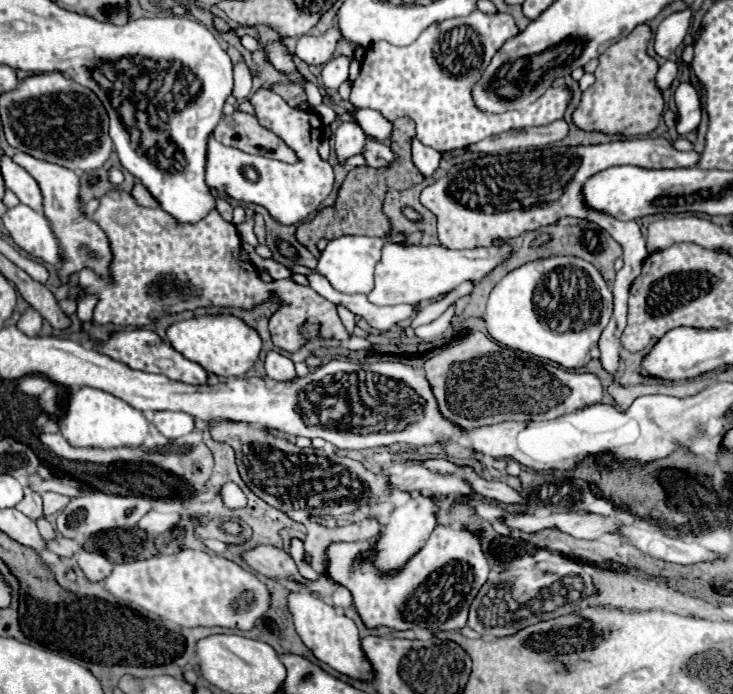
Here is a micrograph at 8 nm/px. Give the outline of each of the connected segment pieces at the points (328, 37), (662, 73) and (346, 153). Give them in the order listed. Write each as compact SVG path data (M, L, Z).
M336 26L328 28L326 34L322 34L320 38L314 38L314 36L302 36L298 46L296 46L296 54L308 62L308 64L326 64L332 54L334 54L334 48L336 48L336 40L340 38L340 34L336 32Z
M666 60L666 64L662 64L660 70L658 70L658 74L656 74L656 88L658 88L660 92L664 92L666 88L670 88L672 80L676 78L676 74L678 74L676 62Z
M340 122L334 128L326 126L324 134L334 140L334 150L336 150L340 164L344 164L348 158L356 154L362 154L366 146L366 138L368 138L356 122Z

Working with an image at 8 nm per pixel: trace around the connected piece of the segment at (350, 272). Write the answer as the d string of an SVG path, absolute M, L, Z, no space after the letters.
M404 233L391 237L368 238L368 236L340 236L328 242L328 246L322 250L320 260L314 268L316 274L324 276L332 288L336 288L338 292L344 294L356 294L356 292L364 292L368 294L374 286L374 266L380 260L380 248L388 242L404 241L406 235Z

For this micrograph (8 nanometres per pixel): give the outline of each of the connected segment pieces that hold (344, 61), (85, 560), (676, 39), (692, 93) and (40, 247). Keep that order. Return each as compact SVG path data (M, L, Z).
M352 56L332 58L322 70L322 84L330 90L338 90L338 86L348 80L348 68L350 68L352 60L354 60Z
M80 552L78 554L78 564L86 576L88 582L104 582L110 574L112 574L112 568L114 564L108 562L106 556L102 554L92 554L92 552Z
M686 8L682 12L674 12L666 20L662 20L662 24L658 26L656 38L654 38L654 50L658 56L668 58L682 44L686 32L688 32L688 26L690 26L690 14L692 14L692 10Z
M680 82L676 88L676 106L678 106L678 134L686 136L688 132L694 132L702 120L702 106L696 96L696 90L690 82Z
M18 204L2 216L2 222L18 248L46 264L56 266L60 262L56 238L42 214L28 208L26 204Z

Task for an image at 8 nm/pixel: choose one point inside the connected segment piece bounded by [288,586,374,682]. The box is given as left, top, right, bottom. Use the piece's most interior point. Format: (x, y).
(331, 637)

